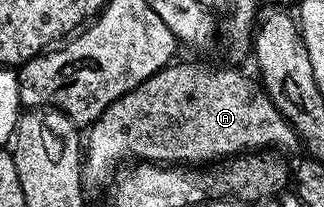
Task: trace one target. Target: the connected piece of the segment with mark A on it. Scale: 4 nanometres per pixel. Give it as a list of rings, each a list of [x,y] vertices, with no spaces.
[[[178,63],[137,84],[89,125],[90,133],[84,136],[84,176],[89,183],[109,181],[131,158],[155,164],[206,166],[242,153],[296,144],[293,128],[257,79],[249,80],[234,68]]]

